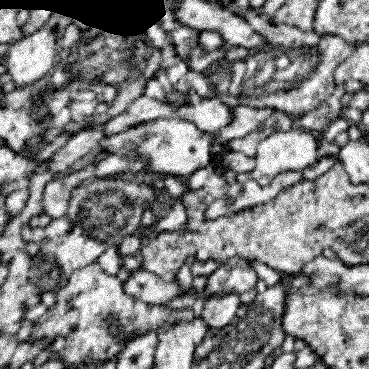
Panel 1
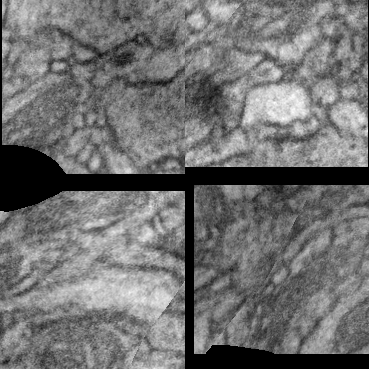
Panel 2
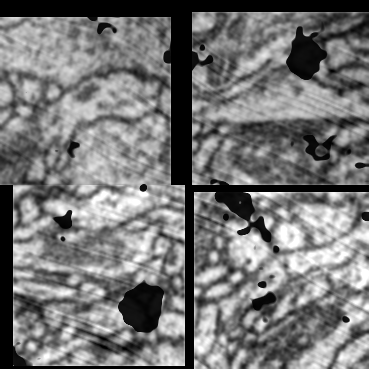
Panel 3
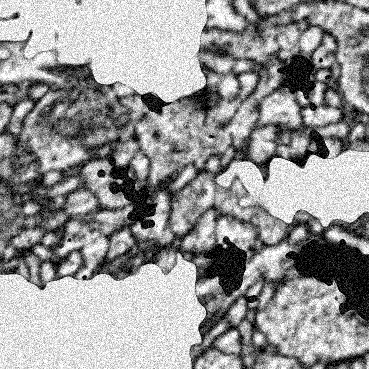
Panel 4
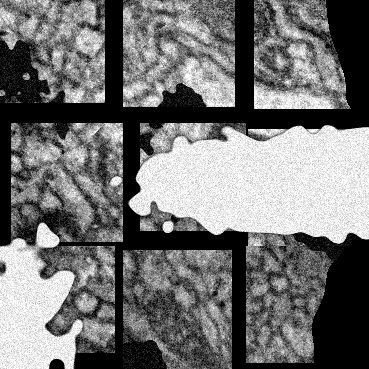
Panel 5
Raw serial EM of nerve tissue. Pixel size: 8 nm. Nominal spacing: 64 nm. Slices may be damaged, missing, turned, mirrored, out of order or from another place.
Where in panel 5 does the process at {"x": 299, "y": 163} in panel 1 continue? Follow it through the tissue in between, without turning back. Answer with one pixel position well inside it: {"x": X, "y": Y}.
{"x": 35, "y": 153}

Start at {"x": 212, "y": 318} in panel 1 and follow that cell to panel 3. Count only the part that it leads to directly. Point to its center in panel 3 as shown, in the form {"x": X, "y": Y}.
{"x": 0, "y": 99}

